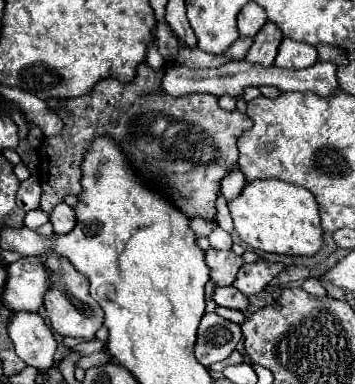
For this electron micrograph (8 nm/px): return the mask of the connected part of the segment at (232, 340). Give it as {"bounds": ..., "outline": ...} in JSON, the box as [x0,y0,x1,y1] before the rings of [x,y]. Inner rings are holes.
{"bounds":[195,312,241,368],"outline":[[[215,312],[205,314],[199,324],[199,334],[195,342],[197,360],[209,368],[215,362],[225,360],[241,340],[241,328]]]}

